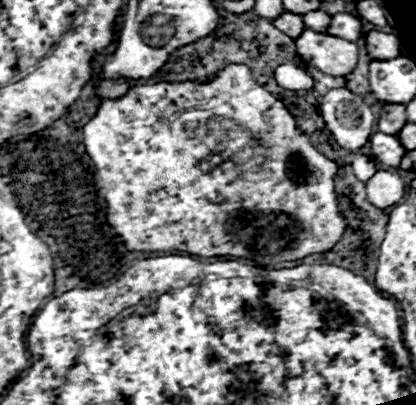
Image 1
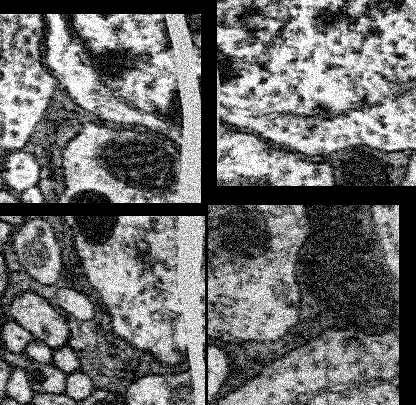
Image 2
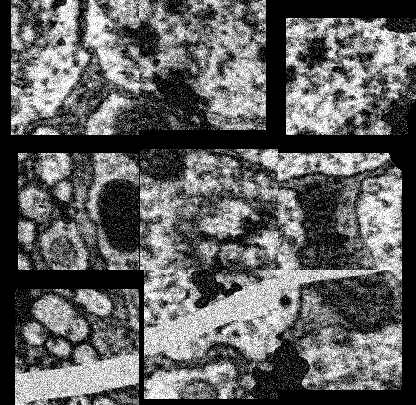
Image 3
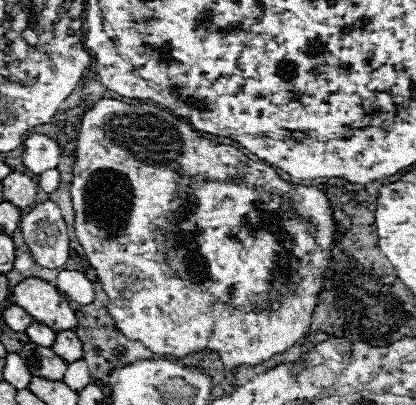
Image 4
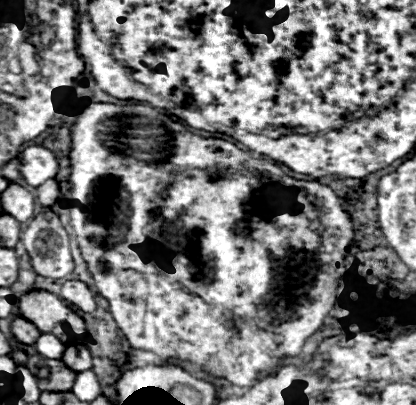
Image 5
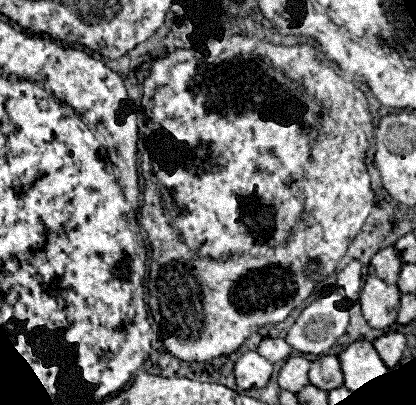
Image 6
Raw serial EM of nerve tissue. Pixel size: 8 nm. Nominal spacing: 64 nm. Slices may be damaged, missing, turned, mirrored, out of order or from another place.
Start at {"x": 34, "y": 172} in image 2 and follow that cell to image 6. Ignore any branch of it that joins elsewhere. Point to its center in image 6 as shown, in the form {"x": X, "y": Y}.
{"x": 251, "y": 369}

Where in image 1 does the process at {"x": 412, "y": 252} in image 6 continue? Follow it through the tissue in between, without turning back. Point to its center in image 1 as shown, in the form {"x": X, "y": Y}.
{"x": 291, "y": 24}

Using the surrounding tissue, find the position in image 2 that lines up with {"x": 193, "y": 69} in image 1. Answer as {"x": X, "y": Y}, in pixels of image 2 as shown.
{"x": 168, "y": 346}

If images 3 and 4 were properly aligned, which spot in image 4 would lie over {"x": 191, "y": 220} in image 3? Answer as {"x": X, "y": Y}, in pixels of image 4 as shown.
{"x": 191, "y": 212}

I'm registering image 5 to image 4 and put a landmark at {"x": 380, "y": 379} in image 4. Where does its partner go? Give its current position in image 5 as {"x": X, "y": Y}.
{"x": 389, "y": 370}

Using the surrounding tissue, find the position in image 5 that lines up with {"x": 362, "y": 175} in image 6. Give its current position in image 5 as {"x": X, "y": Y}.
{"x": 165, "y": 353}

